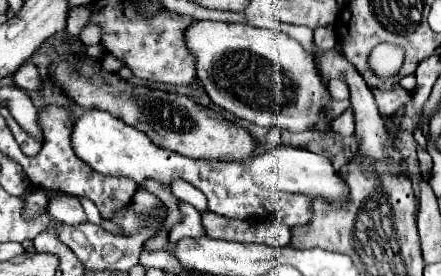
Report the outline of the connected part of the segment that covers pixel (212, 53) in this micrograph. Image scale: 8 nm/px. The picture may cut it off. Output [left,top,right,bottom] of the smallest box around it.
[184,20,328,130]

